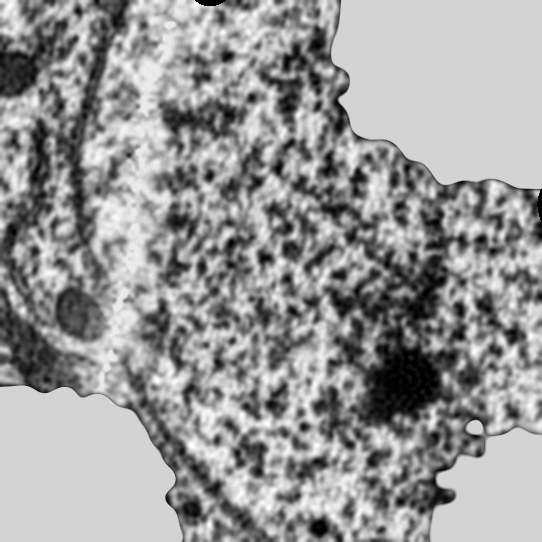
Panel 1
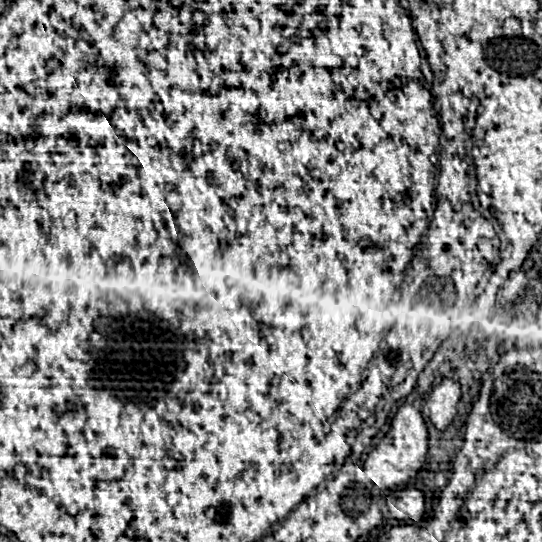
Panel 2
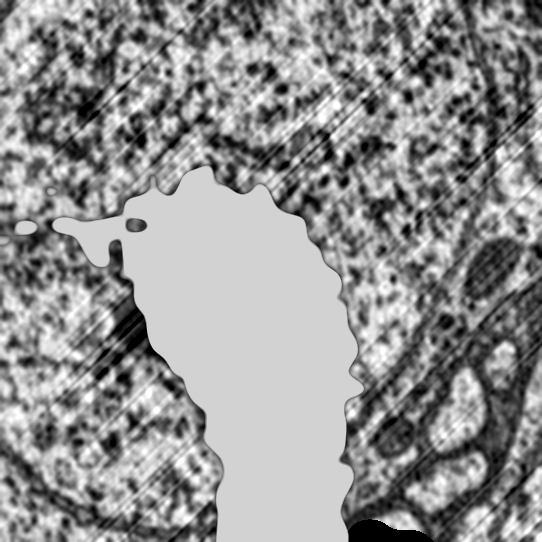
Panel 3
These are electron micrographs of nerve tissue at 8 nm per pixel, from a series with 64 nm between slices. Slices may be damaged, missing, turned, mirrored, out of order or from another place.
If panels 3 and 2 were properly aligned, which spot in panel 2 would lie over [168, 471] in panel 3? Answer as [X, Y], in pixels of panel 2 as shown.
[130, 518]

